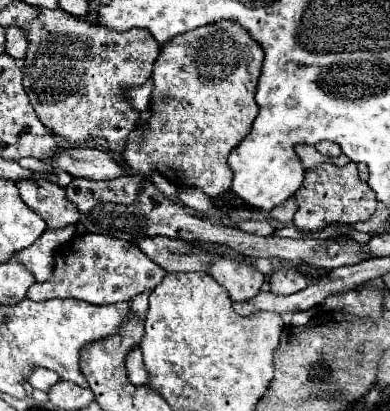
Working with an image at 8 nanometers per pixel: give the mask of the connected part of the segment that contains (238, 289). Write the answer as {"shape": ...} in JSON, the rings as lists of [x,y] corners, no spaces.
{"shape":[[[218,257],[216,261],[212,261],[206,273],[230,293],[232,301],[252,299],[264,283],[264,275],[260,275],[254,267],[230,257]]]}

